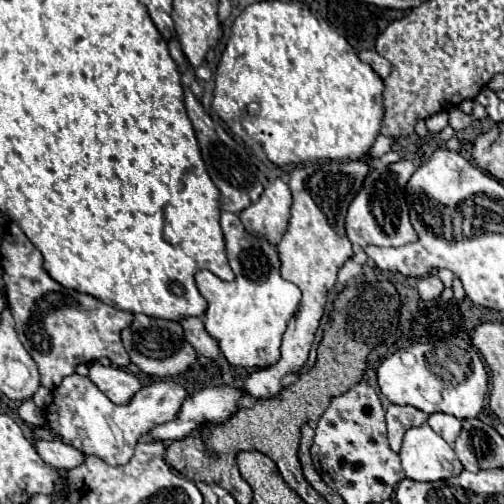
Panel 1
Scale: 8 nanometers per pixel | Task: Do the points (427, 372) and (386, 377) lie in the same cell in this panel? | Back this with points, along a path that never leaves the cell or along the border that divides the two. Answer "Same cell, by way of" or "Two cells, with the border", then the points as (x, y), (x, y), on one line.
Same cell, by way of (407, 382)

